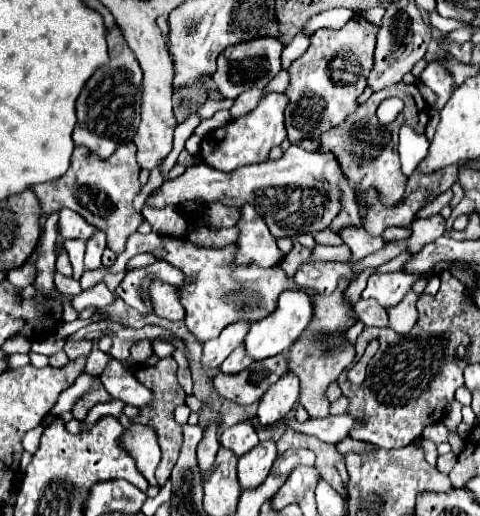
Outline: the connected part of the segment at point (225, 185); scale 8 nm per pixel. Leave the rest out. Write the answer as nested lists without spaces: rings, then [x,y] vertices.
[[[290,146],[280,160],[242,166],[234,172],[220,172],[206,164],[190,166],[174,180],[166,180],[150,204],[164,208],[184,200],[222,202],[224,206],[252,204],[266,220],[274,238],[298,238],[308,232],[322,232],[340,214],[338,182],[348,182],[346,172],[332,152],[306,152],[300,146]]]

